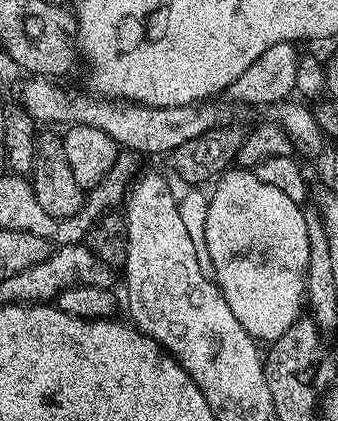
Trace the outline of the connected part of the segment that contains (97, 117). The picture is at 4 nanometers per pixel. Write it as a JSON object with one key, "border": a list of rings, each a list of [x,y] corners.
{"border":[[[30,77],[21,84],[22,100],[21,106],[30,114],[35,121],[42,119],[46,123],[62,123],[61,125],[92,125],[92,129],[104,129],[108,137],[112,137],[118,142],[119,148],[127,151],[145,155],[162,155],[171,153],[180,145],[200,134],[208,133],[214,127],[223,122],[222,115],[213,106],[213,102],[206,101],[201,105],[191,105],[189,107],[146,107],[142,103],[127,103],[125,101],[115,101],[105,97],[89,97],[90,99],[73,99],[62,87],[57,87],[57,82],[46,77]]]}

